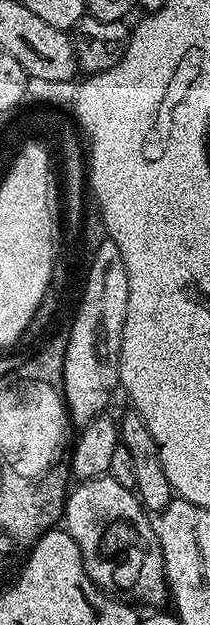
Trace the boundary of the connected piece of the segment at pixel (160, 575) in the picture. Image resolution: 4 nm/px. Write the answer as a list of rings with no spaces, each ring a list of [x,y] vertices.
[[[103,476],[79,481],[69,491],[64,526],[80,548],[88,576],[100,589],[158,608],[163,605],[162,601],[167,601],[168,587],[162,542],[149,517],[151,515],[131,487]]]

